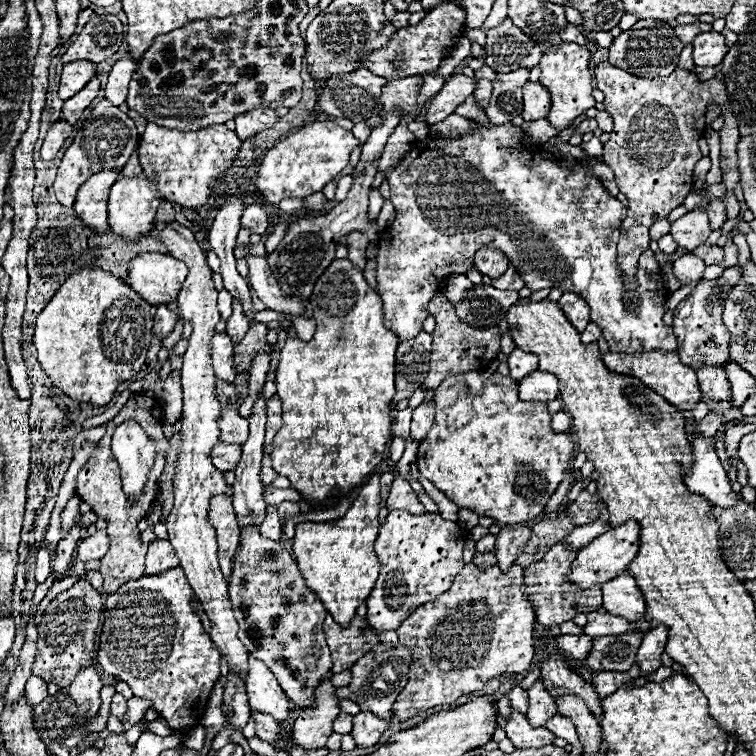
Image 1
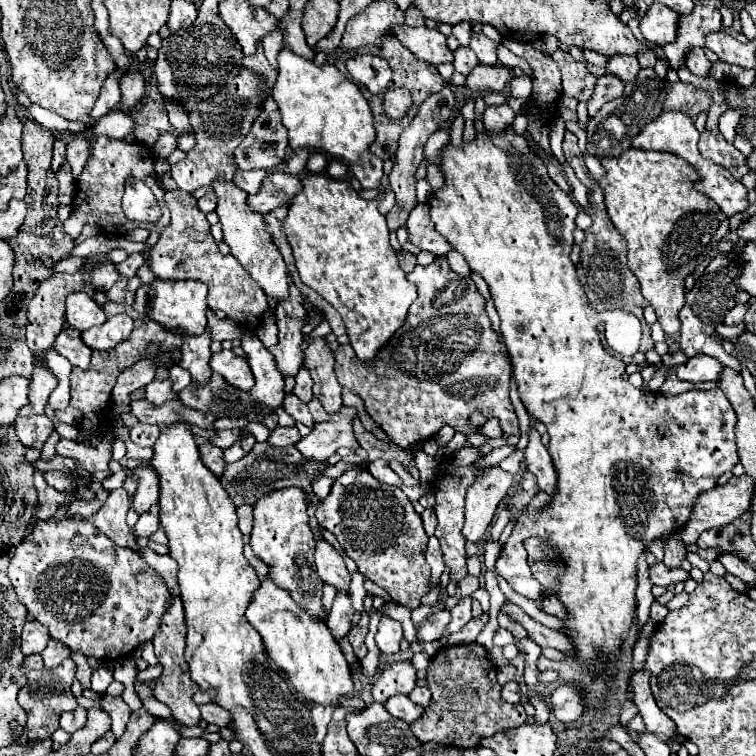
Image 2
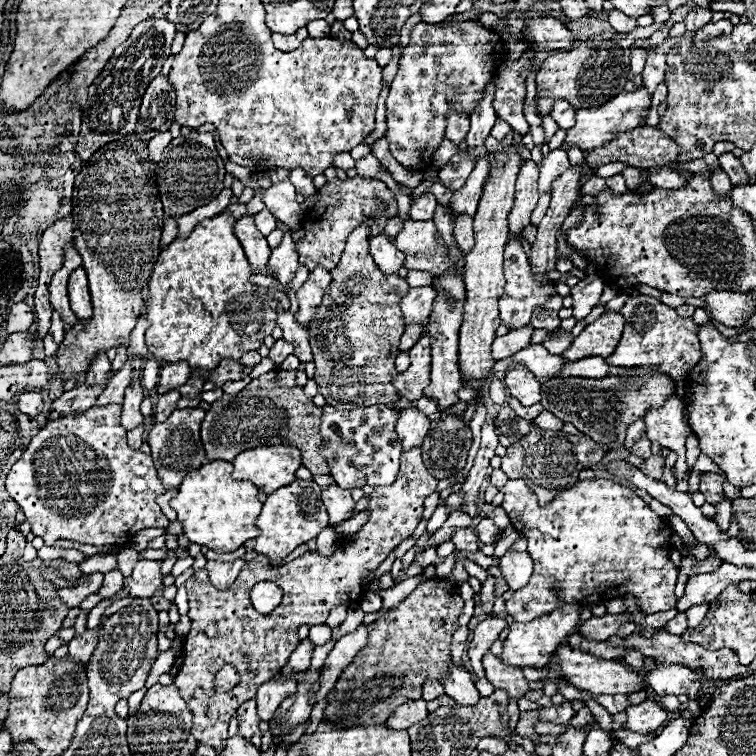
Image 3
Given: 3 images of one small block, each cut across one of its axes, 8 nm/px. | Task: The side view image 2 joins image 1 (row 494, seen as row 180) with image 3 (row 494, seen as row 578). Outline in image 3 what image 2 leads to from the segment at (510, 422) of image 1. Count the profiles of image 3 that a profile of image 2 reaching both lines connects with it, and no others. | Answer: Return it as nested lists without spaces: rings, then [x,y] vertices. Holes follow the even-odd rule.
[[[604,478],[582,480],[570,490],[558,494],[546,506],[538,506],[536,494],[526,486],[524,480],[508,480],[506,486],[500,488],[500,492],[504,492],[502,508],[510,516],[514,528],[528,540],[528,554],[534,560],[534,572],[528,584],[520,590],[514,590],[512,598],[506,602],[506,612],[516,622],[532,622],[544,614],[552,614],[552,610],[564,604],[604,604],[628,594],[640,600],[644,614],[666,612],[674,608],[674,586],[678,568],[668,558],[670,526],[660,516],[656,516],[632,488]]]

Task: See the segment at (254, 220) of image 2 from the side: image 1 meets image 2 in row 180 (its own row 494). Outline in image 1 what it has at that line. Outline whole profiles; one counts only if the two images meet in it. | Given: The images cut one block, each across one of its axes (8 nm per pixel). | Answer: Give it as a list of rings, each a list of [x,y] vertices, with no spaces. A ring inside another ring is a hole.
[[[214,494],[210,500],[208,518],[218,534],[218,556],[220,556],[222,574],[230,576],[232,556],[236,552],[238,538],[240,538],[240,528],[236,524],[232,496],[230,494]]]

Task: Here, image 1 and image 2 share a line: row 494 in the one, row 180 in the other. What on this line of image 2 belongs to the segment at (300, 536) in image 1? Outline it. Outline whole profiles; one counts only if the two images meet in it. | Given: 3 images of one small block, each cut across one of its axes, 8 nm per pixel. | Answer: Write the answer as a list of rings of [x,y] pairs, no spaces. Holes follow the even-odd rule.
[[[290,50],[280,52],[278,56],[278,80],[272,88],[272,98],[276,100],[280,114],[282,114],[282,124],[288,130],[288,148],[298,150],[298,148],[310,148],[310,150],[322,150],[330,158],[342,160],[352,168],[352,174],[358,178],[362,188],[378,188],[380,178],[382,178],[382,162],[378,160],[374,164],[374,154],[370,152],[372,142],[376,140],[376,130],[372,126],[372,112],[368,102],[364,100],[360,88],[356,82],[348,80],[336,66],[324,64],[316,66],[314,62],[308,62],[306,58],[300,58],[292,54]]]

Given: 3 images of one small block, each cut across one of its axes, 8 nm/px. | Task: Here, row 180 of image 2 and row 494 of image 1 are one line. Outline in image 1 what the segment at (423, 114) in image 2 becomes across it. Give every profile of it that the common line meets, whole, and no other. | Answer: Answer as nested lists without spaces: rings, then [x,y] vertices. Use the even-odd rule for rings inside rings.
[[[400,476],[392,484],[392,490],[390,490],[386,508],[388,510],[408,510],[412,514],[424,514],[426,512],[424,506],[418,502],[418,496],[412,490],[410,482],[404,480],[404,478],[400,478]]]

